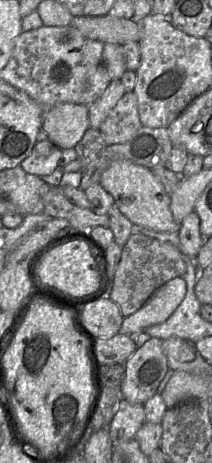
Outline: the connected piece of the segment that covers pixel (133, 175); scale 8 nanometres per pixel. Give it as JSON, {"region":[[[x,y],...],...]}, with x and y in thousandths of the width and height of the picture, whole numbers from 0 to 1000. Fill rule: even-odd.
{"region":[[[552,346],[491,367],[472,395],[538,425],[561,456],[642,490],[693,490],[792,503],[844,501],[854,486],[825,475],[807,454],[807,417],[712,363],[604,346]]]}

